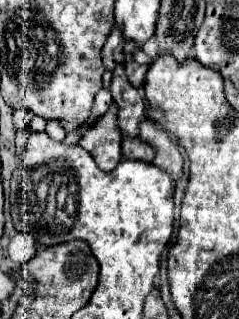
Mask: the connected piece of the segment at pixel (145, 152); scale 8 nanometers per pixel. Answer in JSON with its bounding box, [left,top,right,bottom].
[123,137,155,163]

